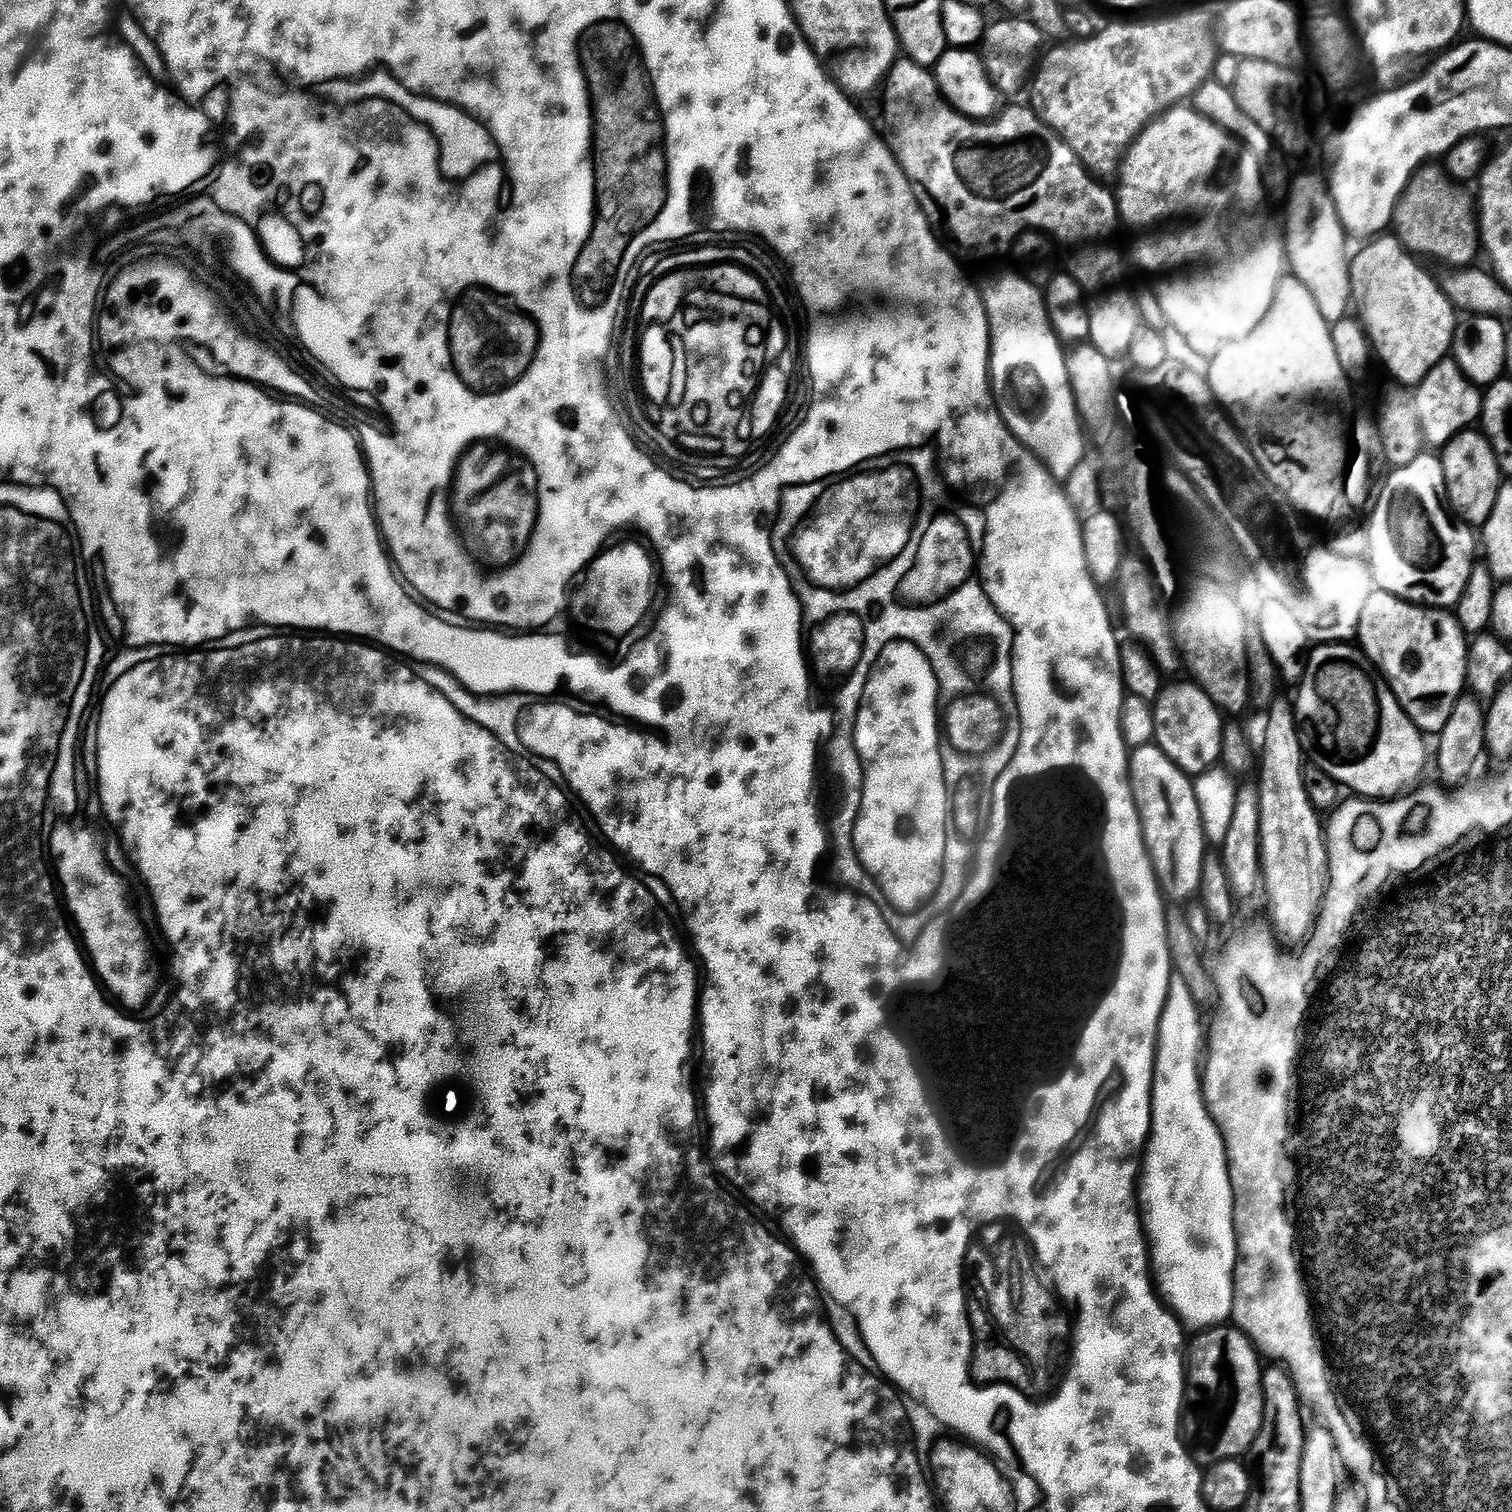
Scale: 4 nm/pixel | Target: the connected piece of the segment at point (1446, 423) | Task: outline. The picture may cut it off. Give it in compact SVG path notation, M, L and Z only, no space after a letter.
M1453 359L1444 360L1415 389L1418 416L1425 441L1438 448L1445 447L1453 437L1469 429L1483 415L1483 393L1464 375Z

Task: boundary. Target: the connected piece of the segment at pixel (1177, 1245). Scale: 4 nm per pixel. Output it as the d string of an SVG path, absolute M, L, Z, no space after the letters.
M1166 1002L1164 1013L1160 1019L1160 1036L1156 1039L1156 1069L1152 1083L1152 1134L1148 1137L1146 1151L1142 1156L1142 1175L1138 1180L1138 1207L1142 1213L1144 1235L1150 1249L1150 1271L1154 1277L1154 1284L1163 1303L1176 1313L1177 1320L1188 1330L1192 1330L1192 1328L1211 1330L1223 1325L1231 1317L1232 1303L1236 1293L1234 1277L1238 1255L1236 1251L1236 1199L1228 1169L1228 1151L1214 1118L1208 1113L1208 1104L1204 1100L1202 1057L1206 1052L1206 1028L1205 1025L1200 1024L1202 1024L1202 1014L1194 1014L1193 1010L1192 1014L1188 1014L1188 1016L1180 1016L1180 1008L1176 1008L1174 1002Z

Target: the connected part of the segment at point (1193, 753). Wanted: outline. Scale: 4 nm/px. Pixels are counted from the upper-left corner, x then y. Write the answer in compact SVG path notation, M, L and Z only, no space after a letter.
M1195 682L1170 683L1154 701L1152 720L1156 723L1154 743L1188 776L1197 778L1221 763L1226 720L1222 712Z

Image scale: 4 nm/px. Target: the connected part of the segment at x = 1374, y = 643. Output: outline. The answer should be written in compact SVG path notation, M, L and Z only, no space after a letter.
M1372 590L1364 609L1361 612L1359 609L1358 612L1358 640L1359 636L1358 644L1364 655L1380 669L1380 675L1388 681L1392 693L1416 727L1425 734L1439 734L1450 722L1454 706L1466 692L1470 640L1466 635L1465 626L1451 611L1421 607L1389 592Z

